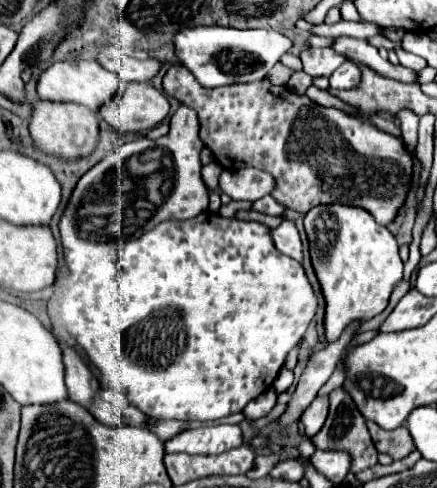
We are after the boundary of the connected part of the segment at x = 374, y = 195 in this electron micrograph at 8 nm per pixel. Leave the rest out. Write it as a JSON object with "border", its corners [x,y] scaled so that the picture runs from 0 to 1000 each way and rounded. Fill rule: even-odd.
{"border":[[[416,131],[389,135],[389,143],[375,152],[375,184],[453,234],[458,283],[481,303],[503,340],[554,332],[563,340],[581,340],[622,357],[632,369],[622,406],[650,426],[700,439],[714,422],[773,414],[796,422],[824,422],[851,434],[865,459],[888,463],[902,455],[911,430],[929,414],[938,365],[947,357],[947,316],[934,307],[929,291],[911,279],[865,266],[851,254],[824,250],[819,242],[805,242],[783,225],[741,221],[714,209],[705,197],[664,189],[650,176],[622,176],[613,164],[467,180]]]}

